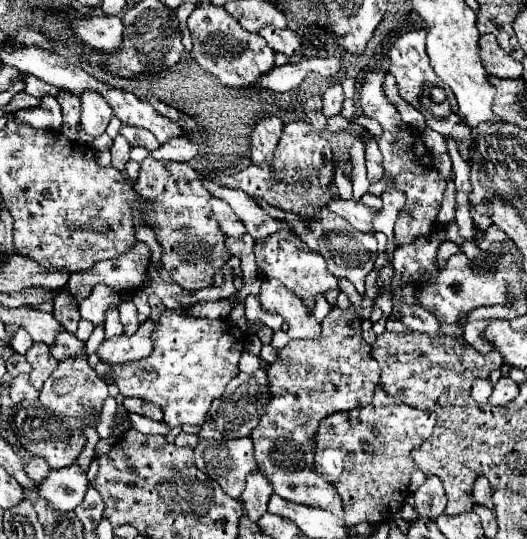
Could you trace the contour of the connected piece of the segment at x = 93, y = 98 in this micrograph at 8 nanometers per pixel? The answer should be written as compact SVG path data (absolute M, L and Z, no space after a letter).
M94 90L84 92L80 100L82 100L82 118L80 118L82 130L90 136L100 136L102 132L106 132L106 126L112 118L112 110L106 104L106 100Z

